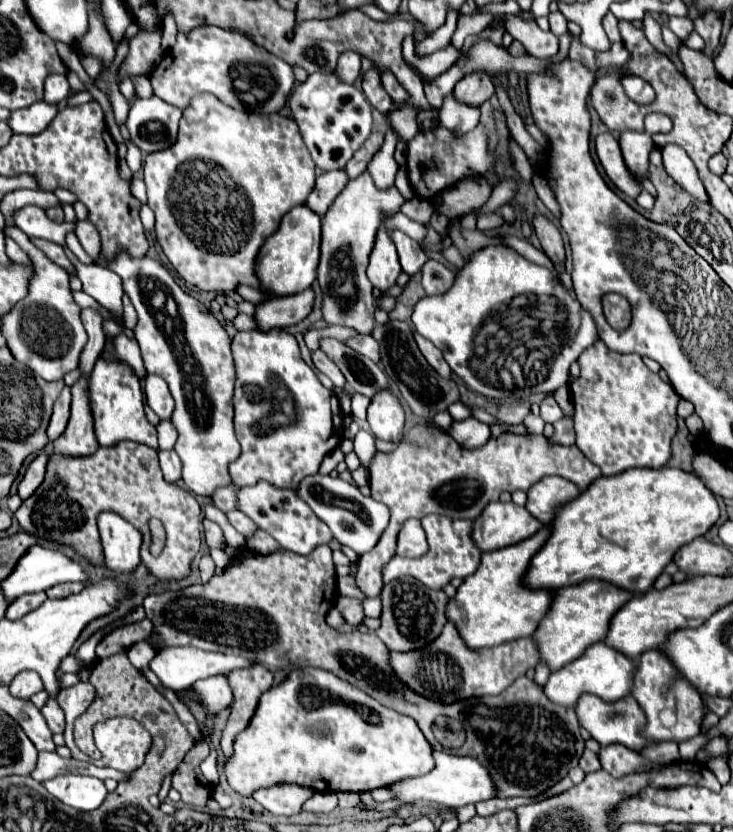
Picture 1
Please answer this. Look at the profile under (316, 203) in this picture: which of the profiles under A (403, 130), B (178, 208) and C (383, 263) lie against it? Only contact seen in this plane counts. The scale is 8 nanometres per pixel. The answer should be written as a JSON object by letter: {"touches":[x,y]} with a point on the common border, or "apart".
{"A":"apart","B":{"touches":[311,191]},"C":"apart"}

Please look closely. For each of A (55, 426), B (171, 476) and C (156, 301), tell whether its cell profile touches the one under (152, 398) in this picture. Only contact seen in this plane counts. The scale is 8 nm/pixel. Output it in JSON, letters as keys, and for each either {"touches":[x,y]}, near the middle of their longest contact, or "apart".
{"A":"apart","B":"apart","C":{"touches":[168,390]}}

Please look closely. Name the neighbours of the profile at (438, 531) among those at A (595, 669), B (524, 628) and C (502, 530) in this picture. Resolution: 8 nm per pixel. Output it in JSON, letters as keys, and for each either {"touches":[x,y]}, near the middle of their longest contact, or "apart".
{"A":"apart","B":{"touches":[476,568]},"C":{"touches":[473,539]}}

